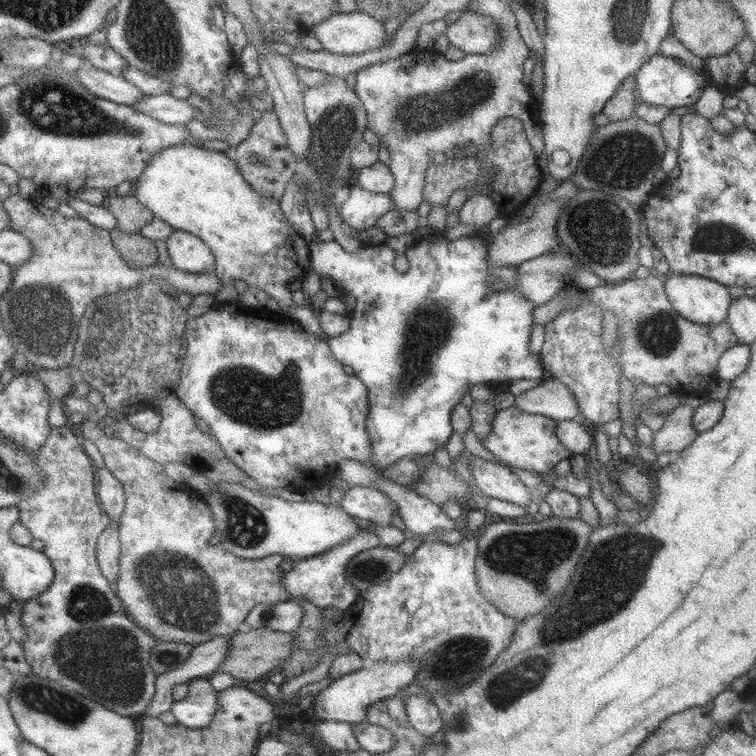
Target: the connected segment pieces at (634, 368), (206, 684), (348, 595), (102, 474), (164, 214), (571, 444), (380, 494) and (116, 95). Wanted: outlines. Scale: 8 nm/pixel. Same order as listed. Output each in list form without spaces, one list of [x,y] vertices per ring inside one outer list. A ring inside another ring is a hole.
[[[657,276],[631,278],[615,284],[599,284],[586,295],[601,310],[608,309],[618,318],[620,334],[619,368],[621,376],[633,385],[665,384],[682,397],[703,396],[719,378],[716,365],[721,353],[738,344],[726,321],[719,324],[695,324],[679,316],[667,300],[664,284]]]
[[[209,678],[193,679],[188,698],[174,701],[171,712],[179,724],[192,729],[209,727],[219,708],[219,692],[211,686]]]
[[[363,529],[361,534],[356,534],[349,542],[325,552],[323,555],[296,560],[295,566],[290,572],[287,572],[286,579],[283,580],[285,589],[292,599],[307,599],[321,609],[334,606],[346,612],[352,606],[355,606],[362,593],[355,587],[355,584],[347,581],[347,568],[350,567],[354,556],[379,546],[381,546],[381,543],[375,532]]]
[[[106,467],[98,470],[98,495],[107,514],[113,522],[121,520],[127,504],[123,483]]]
[[[185,144],[167,148],[155,156],[137,179],[135,195],[155,213],[156,218],[167,222],[174,230],[189,232],[201,238],[212,248],[216,256],[214,271],[224,286],[219,297],[225,303],[231,303],[235,299],[235,282],[244,280],[252,289],[261,288],[268,292],[284,308],[294,305],[291,302],[293,289],[301,281],[303,273],[313,268],[311,244],[295,229],[295,225],[287,220],[280,200],[275,200],[274,196],[261,196],[251,186],[234,156],[227,156],[225,152],[211,148]]]
[[[577,418],[556,421],[554,433],[569,452],[582,454],[590,446],[594,431],[590,424]]]
[[[350,487],[339,504],[356,518],[364,518],[381,527],[393,526],[393,518],[400,514],[400,506],[381,489]]]
[[[83,66],[77,70],[76,78],[95,96],[118,104],[135,106],[147,96],[122,74],[116,75],[100,68]]]

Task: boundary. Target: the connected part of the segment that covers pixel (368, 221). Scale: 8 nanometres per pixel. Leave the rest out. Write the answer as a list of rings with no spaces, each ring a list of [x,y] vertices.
[[[358,185],[351,187],[340,206],[343,220],[357,231],[376,226],[384,214],[393,209],[394,200],[390,193],[371,192]]]

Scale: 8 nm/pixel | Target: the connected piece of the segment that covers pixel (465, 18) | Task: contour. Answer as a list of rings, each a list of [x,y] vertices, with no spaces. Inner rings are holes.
[[[465,10],[454,23],[445,27],[445,38],[450,47],[465,55],[480,55],[496,45],[496,26],[488,16]]]

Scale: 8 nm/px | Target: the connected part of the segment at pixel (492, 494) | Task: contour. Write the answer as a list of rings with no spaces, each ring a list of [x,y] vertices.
[[[470,454],[470,469],[473,484],[487,497],[513,502],[522,507],[532,501],[531,493],[509,466],[501,462],[491,463]]]

